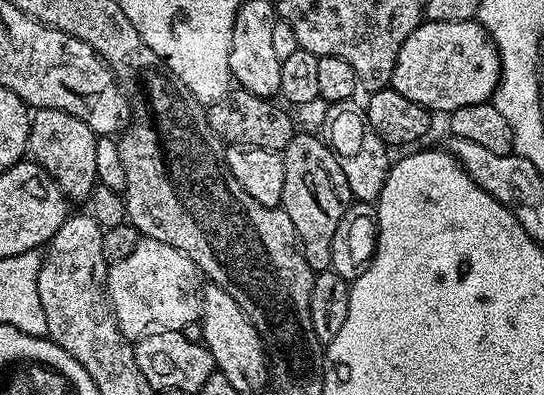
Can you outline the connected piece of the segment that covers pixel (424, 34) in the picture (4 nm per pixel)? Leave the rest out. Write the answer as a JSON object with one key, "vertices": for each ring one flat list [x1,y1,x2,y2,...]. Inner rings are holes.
{"vertices":[[466,19,465,21,424,21,420,23,417,29,413,29,413,33,409,33,409,37,405,37,405,45,401,45,401,53,397,53,397,63,393,69,393,77,391,78,391,86,394,91,401,93,401,97,409,97,409,101,417,101,417,105,427,108,432,113,450,113,461,109,461,105,477,105,478,103,486,103,494,96,496,89,499,88,499,72,501,64,499,61,499,50,495,48,495,43,486,27,480,25,475,19]]}

